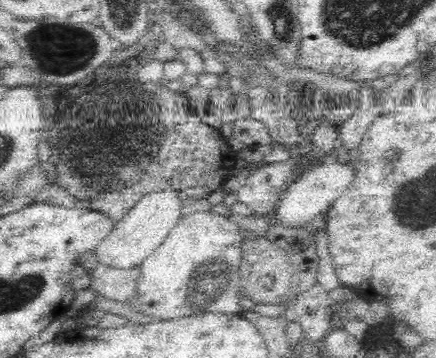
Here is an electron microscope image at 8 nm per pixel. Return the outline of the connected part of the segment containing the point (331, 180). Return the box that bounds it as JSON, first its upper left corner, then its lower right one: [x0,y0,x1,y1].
[274,156,356,227]

